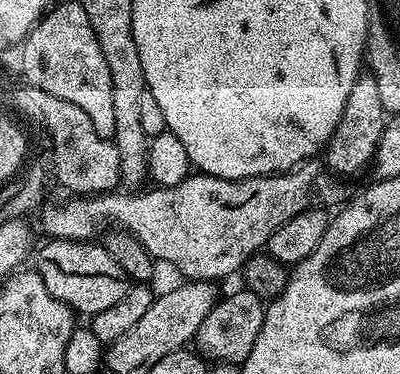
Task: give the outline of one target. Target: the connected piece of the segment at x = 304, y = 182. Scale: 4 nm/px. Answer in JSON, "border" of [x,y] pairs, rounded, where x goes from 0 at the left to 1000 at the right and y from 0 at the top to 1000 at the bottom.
{"border":[[[795,425],[760,430],[713,463],[673,463],[668,473],[613,473],[598,484],[473,468],[448,495],[378,500],[368,516],[278,511],[263,521],[205,521],[193,532],[165,532],[175,537],[160,540],[158,548],[118,545],[103,561],[105,602],[115,610],[118,636],[148,644],[220,644],[243,636],[243,623],[265,599],[295,599],[298,615],[338,634],[385,693],[438,709],[458,730],[458,743],[478,754],[545,757],[553,741],[575,741],[583,730],[588,738],[623,687],[663,668],[675,652],[675,634],[693,612],[710,607],[720,586],[740,586],[740,575],[773,559],[853,551],[868,535],[870,516],[863,516],[840,484],[848,481],[840,481],[838,465]]]}

